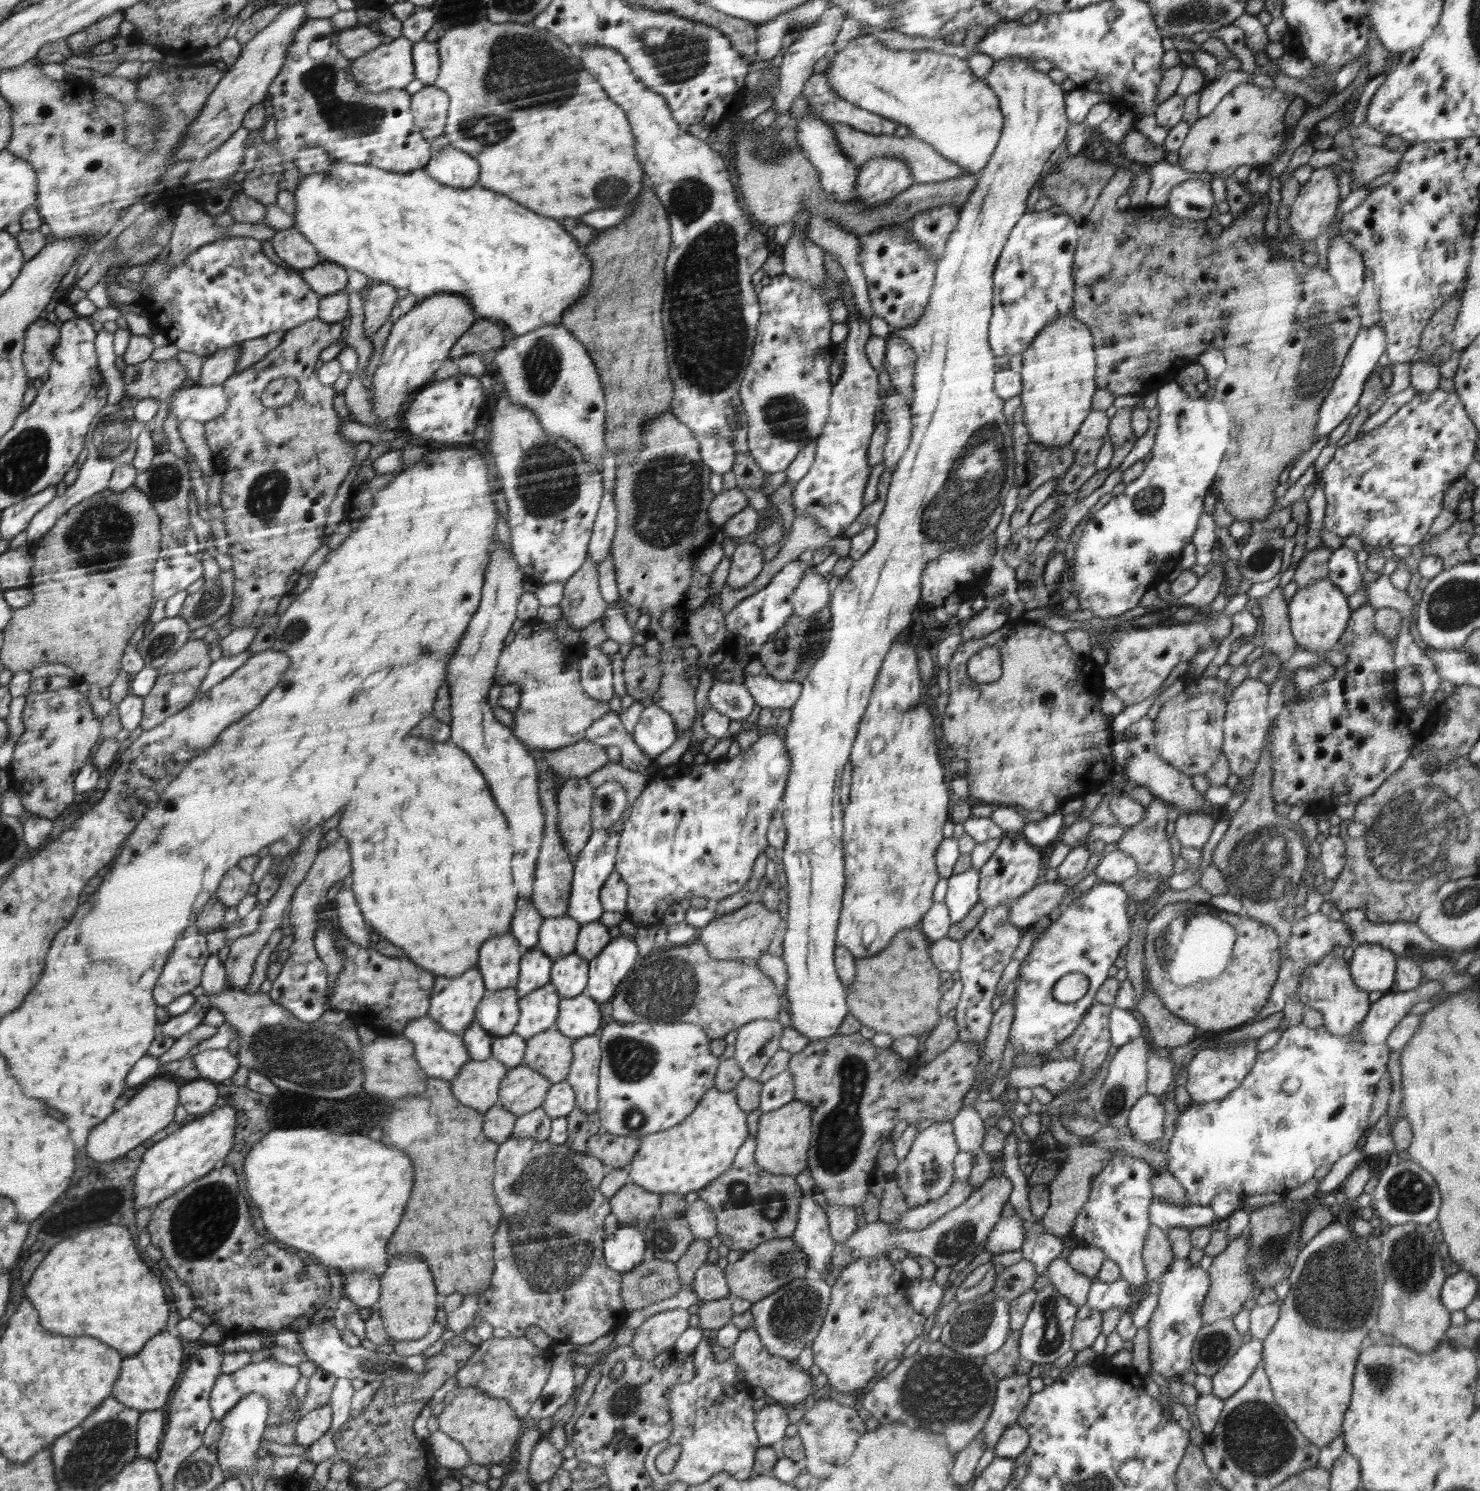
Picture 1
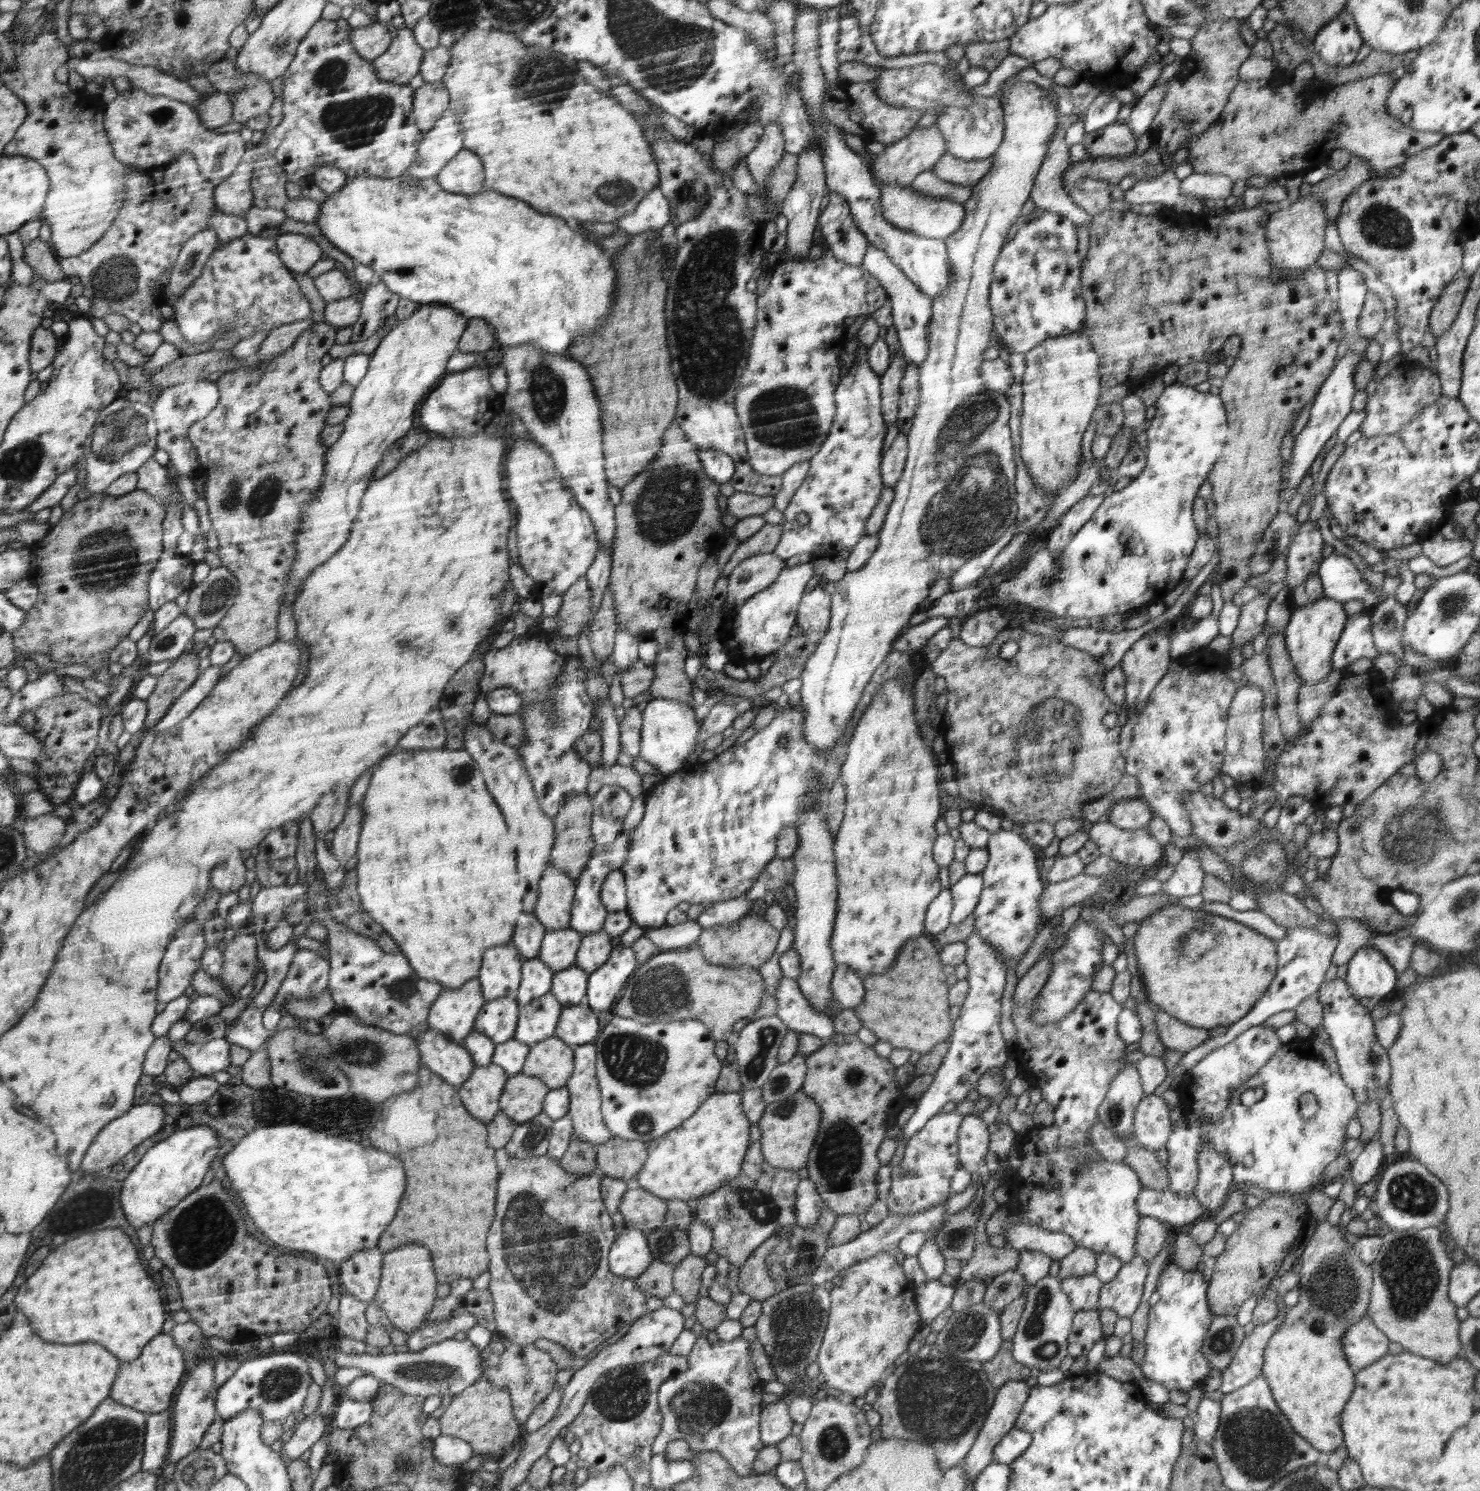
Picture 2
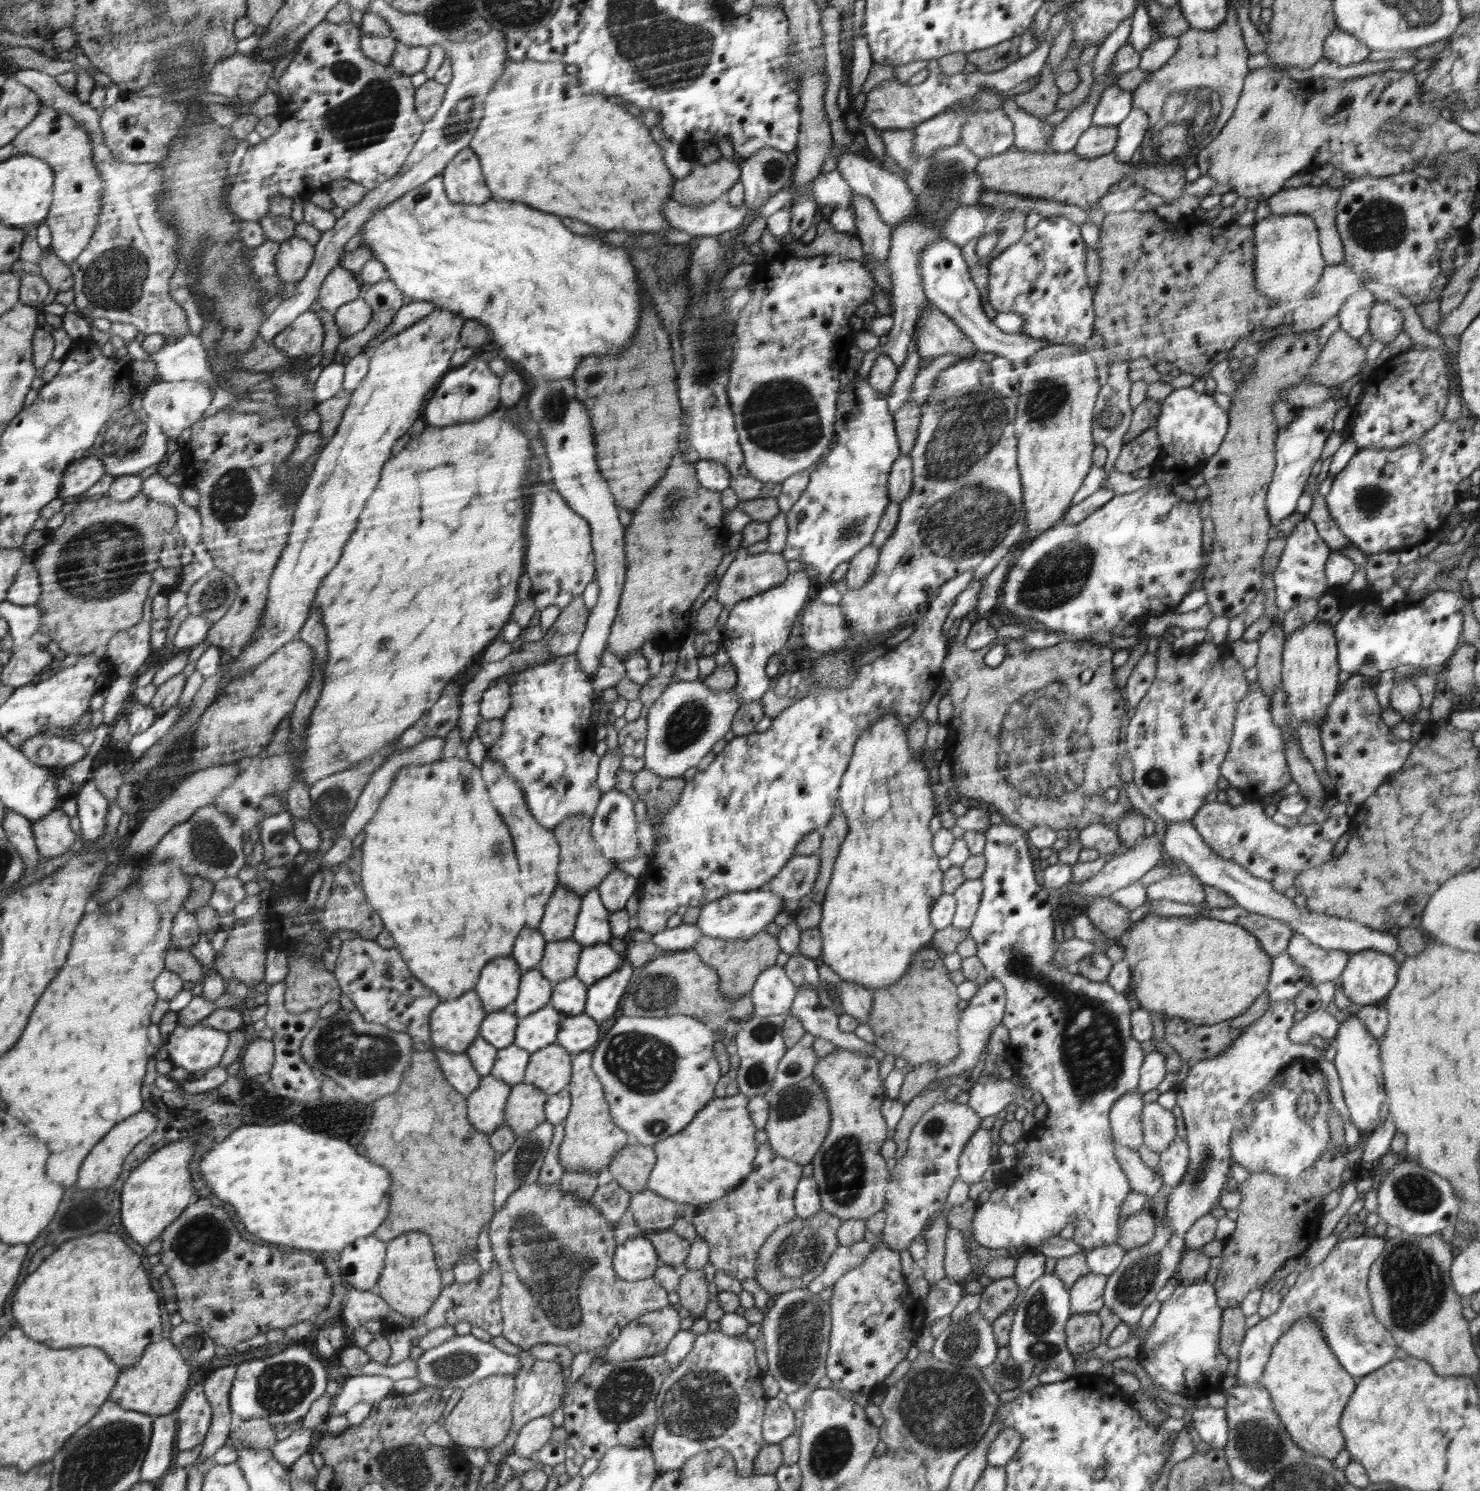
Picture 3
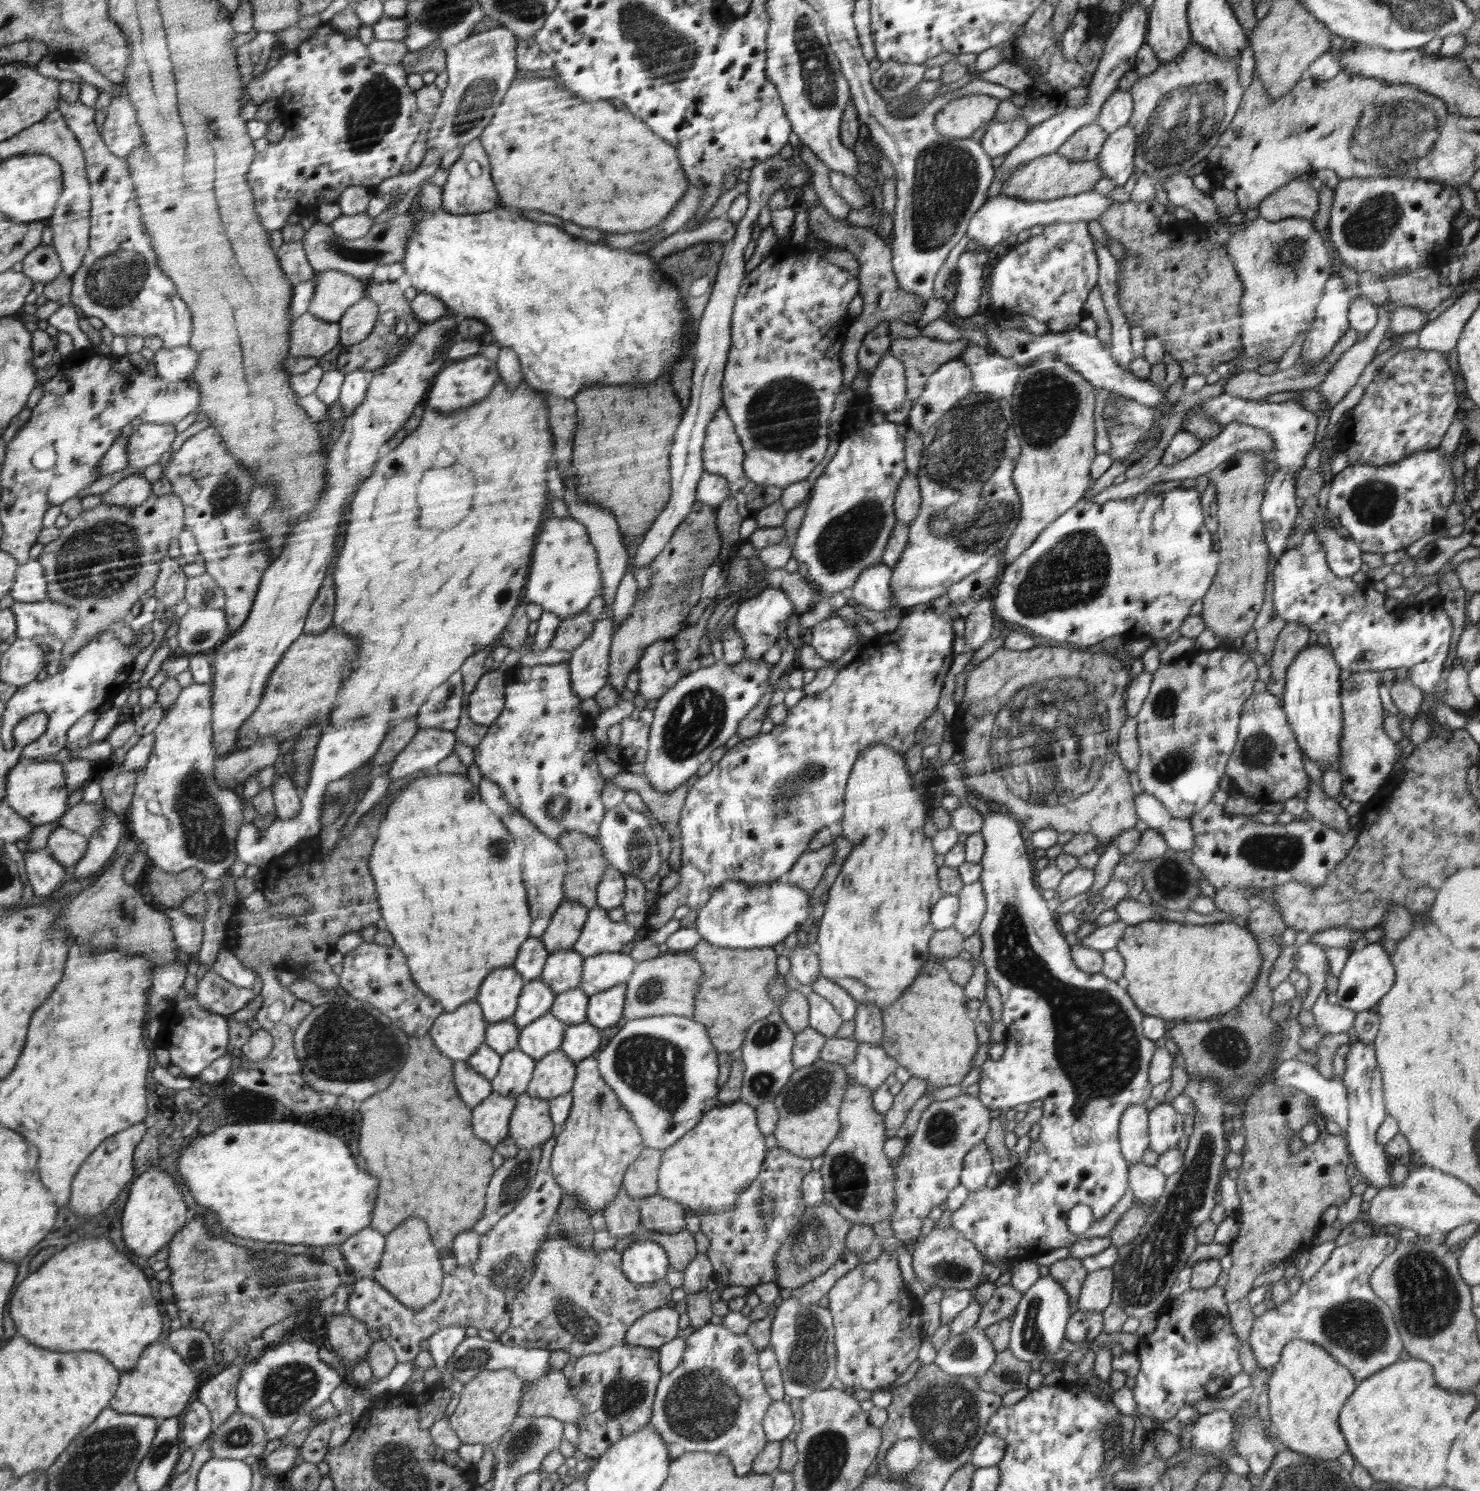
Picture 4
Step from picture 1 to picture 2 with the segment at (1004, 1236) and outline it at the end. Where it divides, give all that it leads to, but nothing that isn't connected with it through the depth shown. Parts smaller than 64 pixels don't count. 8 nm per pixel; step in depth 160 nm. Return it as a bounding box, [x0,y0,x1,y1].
[1005,1220,1075,1260]

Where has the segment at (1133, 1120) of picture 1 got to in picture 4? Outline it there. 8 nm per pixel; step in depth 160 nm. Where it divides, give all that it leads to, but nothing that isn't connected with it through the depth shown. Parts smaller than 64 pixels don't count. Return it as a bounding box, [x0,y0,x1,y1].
[1148,1103,1184,1155]

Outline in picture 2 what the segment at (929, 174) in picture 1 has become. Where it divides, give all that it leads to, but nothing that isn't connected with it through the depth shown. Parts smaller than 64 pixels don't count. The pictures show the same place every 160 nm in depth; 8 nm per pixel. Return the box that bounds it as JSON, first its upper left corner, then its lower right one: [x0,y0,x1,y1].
[932,152,991,186]

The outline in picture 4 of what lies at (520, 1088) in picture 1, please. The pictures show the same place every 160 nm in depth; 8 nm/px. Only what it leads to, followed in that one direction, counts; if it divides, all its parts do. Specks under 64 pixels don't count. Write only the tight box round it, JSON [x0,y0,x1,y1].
[508,1092,558,1147]

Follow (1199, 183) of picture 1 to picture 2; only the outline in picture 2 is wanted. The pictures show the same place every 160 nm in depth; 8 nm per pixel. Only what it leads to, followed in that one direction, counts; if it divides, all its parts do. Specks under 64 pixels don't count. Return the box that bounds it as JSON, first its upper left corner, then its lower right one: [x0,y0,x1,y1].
[1118,169,1205,215]

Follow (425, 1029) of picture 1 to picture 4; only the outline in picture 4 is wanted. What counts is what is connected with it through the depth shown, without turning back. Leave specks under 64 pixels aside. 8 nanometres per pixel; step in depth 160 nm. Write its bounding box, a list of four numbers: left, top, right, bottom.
[453,1061,492,1107]

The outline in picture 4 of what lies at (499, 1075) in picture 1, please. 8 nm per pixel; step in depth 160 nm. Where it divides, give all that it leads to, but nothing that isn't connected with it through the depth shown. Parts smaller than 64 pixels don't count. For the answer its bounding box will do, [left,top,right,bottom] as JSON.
[474,1092,516,1148]

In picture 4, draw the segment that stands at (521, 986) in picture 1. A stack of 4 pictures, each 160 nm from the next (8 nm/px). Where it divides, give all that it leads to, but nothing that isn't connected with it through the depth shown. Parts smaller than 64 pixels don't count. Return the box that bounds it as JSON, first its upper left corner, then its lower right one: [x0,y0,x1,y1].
[512,978,557,1028]

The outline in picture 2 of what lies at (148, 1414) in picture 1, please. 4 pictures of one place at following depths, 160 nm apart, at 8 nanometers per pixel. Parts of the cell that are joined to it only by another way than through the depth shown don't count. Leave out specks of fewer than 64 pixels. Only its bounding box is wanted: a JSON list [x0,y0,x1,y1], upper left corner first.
[141,1410,172,1472]

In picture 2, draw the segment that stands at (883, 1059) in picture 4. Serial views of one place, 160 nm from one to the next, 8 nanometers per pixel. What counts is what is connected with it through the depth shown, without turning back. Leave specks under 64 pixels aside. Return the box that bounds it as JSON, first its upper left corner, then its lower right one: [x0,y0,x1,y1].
[775,975,834,1039]

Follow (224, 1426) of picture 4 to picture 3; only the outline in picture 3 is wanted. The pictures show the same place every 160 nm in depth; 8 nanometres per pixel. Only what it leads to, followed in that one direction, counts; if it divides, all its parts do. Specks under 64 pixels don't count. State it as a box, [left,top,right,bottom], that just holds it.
[230,1417,277,1451]

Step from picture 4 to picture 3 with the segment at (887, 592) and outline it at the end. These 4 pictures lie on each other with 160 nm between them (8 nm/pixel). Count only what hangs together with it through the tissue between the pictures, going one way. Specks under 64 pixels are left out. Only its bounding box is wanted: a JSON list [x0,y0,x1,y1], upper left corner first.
[845,544,880,589]

